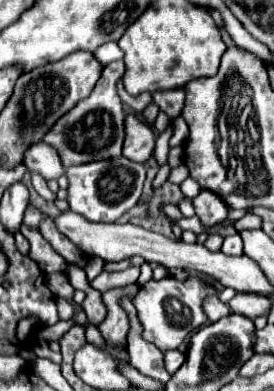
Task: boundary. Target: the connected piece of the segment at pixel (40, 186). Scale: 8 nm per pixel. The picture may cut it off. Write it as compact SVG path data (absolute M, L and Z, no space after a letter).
M30 173L32 175L32 187L44 197L44 199L48 199L48 201L54 201L56 199L56 195L48 189L48 185L46 185L46 179L42 179L42 175L38 175L38 173Z

